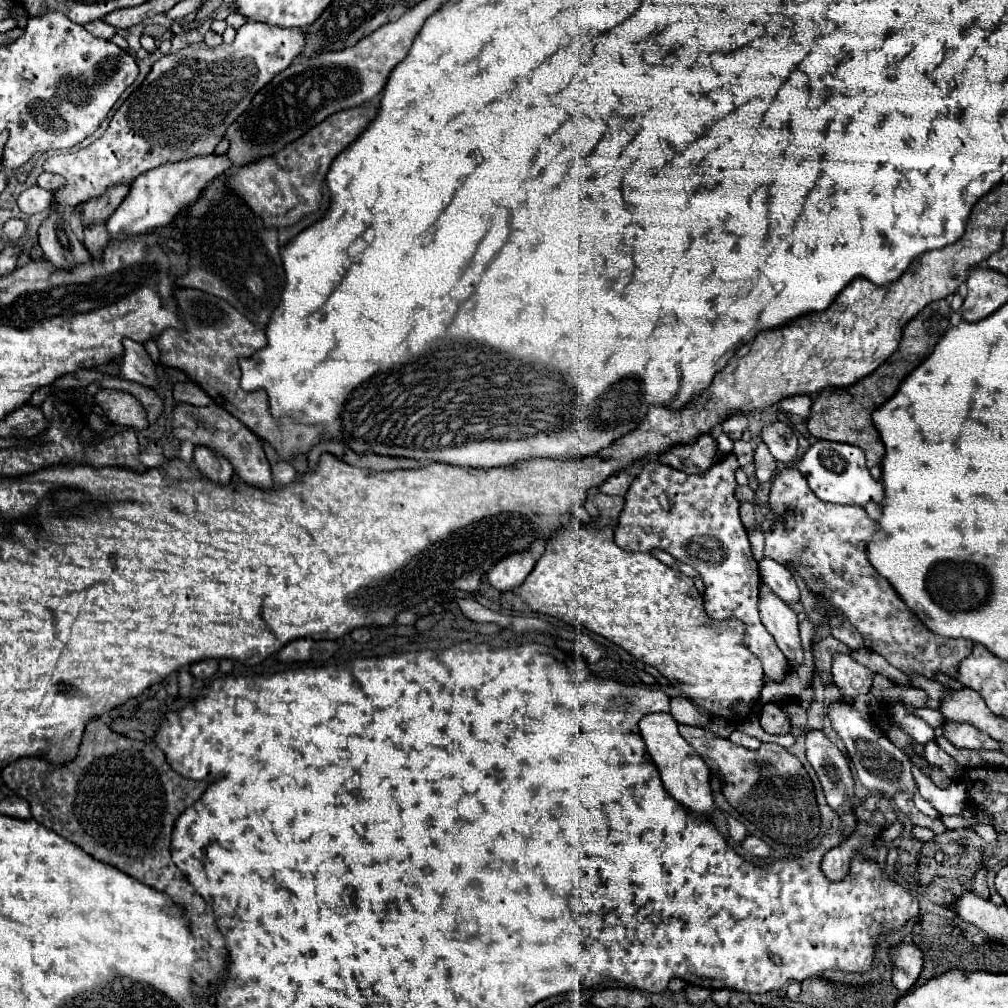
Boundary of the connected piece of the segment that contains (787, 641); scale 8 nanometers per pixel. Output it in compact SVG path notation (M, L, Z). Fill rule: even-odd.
M759 585L759 615L767 631L775 637L779 649L785 653L791 667L803 663L803 647L799 639L799 621L797 613L789 609L767 585Z

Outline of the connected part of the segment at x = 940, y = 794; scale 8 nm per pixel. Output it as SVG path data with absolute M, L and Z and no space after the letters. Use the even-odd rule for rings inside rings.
M913 765L913 777L915 777L917 785L919 785L921 797L925 801L929 801L941 815L963 815L963 811L967 807L967 793L965 793L963 783L951 781L945 789L939 789L915 765Z

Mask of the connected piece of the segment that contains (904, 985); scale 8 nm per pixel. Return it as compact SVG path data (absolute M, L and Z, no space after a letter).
M903 943L893 949L893 985L907 993L923 969L923 953L909 943Z

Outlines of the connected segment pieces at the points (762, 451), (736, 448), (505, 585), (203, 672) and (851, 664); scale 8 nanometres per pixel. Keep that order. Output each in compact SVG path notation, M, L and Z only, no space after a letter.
M759 443L759 447L755 449L755 465L757 465L755 467L755 479L759 483L765 483L765 481L773 479L773 473L777 471L777 461L769 453L765 443Z
M735 441L733 443L733 453L735 457L739 459L741 465L747 465L747 463L753 463L753 449L747 441Z
M531 549L527 553L513 553L511 557L503 557L503 561L497 561L489 571L487 571L487 581L497 589L497 591L509 591L519 587L525 577L531 573L535 565Z
M197 661L195 665L191 665L191 673L195 679L209 679L217 673L219 669L219 661Z
M835 655L833 659L833 683L843 697L855 699L861 693L871 691L873 673L851 659L851 655Z

